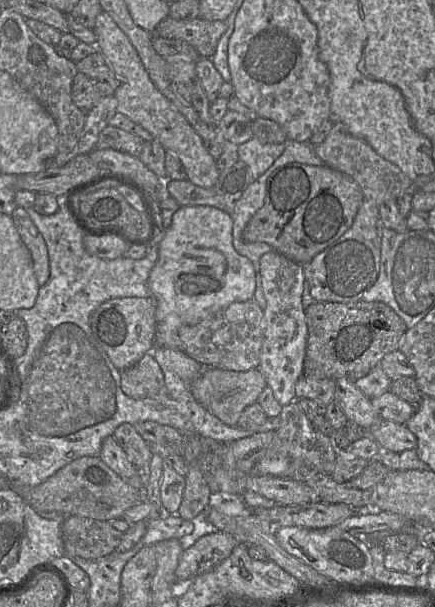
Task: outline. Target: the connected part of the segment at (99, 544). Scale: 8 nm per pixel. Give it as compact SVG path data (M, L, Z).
M66 516L62 524L65 554L87 560L104 557L116 550L123 533L108 521Z

